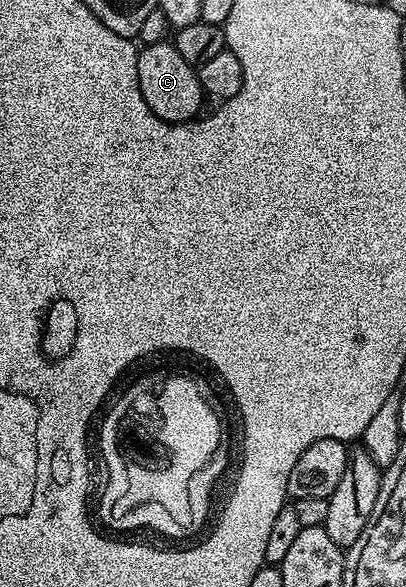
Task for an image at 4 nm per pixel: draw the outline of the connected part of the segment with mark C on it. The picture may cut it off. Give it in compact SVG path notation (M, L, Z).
M174 42L149 44L139 51L137 57L137 81L145 105L166 123L190 123L200 114L199 106L205 102L203 87L199 83L199 72L177 53Z

